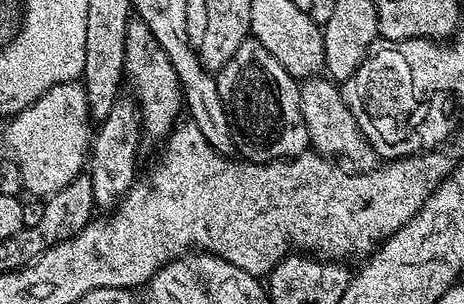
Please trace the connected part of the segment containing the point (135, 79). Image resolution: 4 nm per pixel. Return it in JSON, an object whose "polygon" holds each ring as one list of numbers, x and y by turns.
{"polygon":[[139,19,130,20,127,27,123,77,128,88,129,85,133,88,134,95,132,94,132,96,135,98,135,104,141,114,144,136,146,138,158,137,158,139,168,137,183,113,181,84,175,75,175,67,171,67,163,47,159,47,159,43,155,43,155,35,151,35,147,23,143,23]]}

